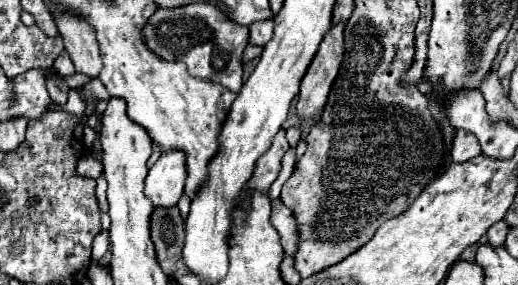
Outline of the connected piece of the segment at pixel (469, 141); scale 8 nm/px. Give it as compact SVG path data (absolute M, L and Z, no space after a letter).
M456 130L454 142L452 142L452 160L466 162L478 154L482 154L478 138L466 130Z

